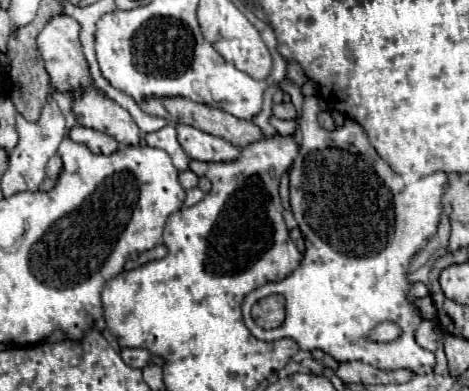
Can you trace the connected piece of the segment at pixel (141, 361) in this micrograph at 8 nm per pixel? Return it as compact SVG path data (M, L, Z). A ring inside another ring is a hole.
M123 348L121 358L125 364L129 364L133 368L143 368L149 362L151 354L147 350L141 350L141 348Z

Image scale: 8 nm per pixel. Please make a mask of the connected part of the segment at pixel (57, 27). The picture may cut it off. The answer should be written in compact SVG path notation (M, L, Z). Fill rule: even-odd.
M53 16L45 28L39 32L37 36L37 48L45 60L45 68L49 72L49 78L51 78L51 86L61 90L61 92L67 92L71 88L89 88L91 86L91 78L89 78L89 70L87 70L87 62L83 58L83 50L81 50L81 44L79 44L79 24L69 18L69 16Z

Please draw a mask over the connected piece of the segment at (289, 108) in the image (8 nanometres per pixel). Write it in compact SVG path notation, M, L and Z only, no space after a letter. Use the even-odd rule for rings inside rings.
M283 102L283 104L275 104L273 106L273 114L277 116L277 118L295 118L297 116L297 112L295 112L295 106L291 104L291 102Z

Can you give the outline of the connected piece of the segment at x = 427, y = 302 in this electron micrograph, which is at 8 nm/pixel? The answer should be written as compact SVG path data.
M430 295L425 298L418 299L414 302L416 309L420 310L420 315L423 319L433 320L436 318L437 310L433 304L432 298Z

